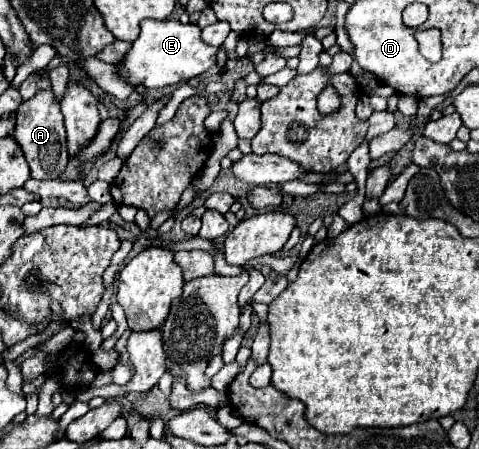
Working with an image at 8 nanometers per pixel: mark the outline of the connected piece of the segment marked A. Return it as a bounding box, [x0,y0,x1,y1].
[16,91,68,181]

